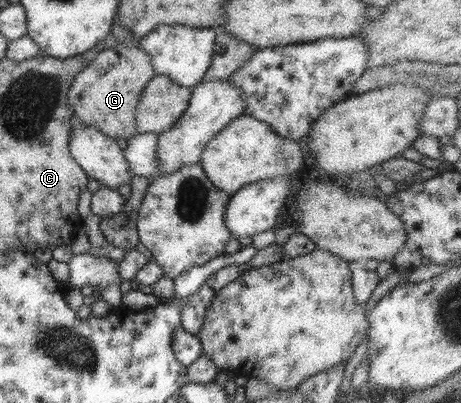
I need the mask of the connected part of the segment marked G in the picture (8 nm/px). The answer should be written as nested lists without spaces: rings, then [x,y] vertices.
[[[117,42],[110,49],[104,49],[75,75],[68,90],[68,101],[73,107],[74,121],[97,127],[108,137],[123,137],[127,141],[137,133],[135,109],[141,91],[156,77],[152,57],[137,42]]]

